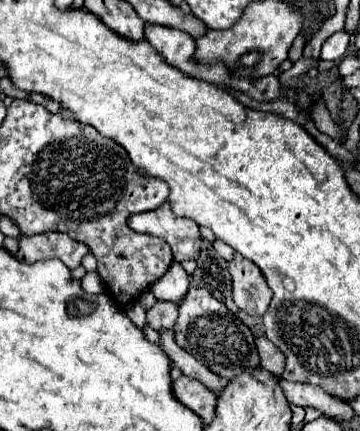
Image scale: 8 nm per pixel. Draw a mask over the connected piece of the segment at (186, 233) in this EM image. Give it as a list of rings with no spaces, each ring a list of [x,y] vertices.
[[[164,202],[152,212],[142,212],[142,214],[132,214],[128,218],[128,226],[136,232],[152,234],[162,240],[166,240],[172,248],[174,260],[184,262],[196,258],[196,252],[200,252],[200,232],[198,224],[190,218],[178,218],[170,202]]]

